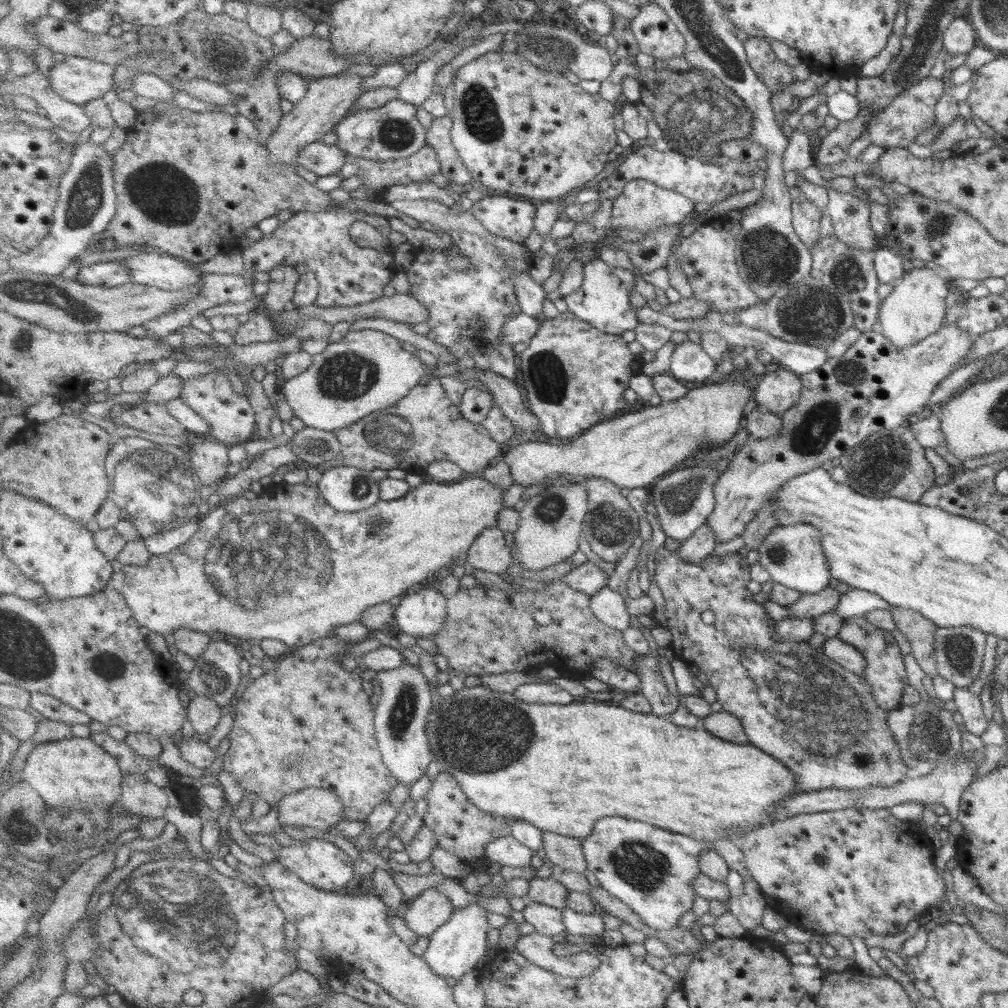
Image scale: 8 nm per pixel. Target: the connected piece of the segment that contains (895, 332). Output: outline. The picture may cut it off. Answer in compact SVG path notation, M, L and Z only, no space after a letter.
M917 264L914 270L905 271L904 276L893 284L892 292L879 305L879 332L899 349L915 345L934 334L943 326L949 289L944 275L934 267Z

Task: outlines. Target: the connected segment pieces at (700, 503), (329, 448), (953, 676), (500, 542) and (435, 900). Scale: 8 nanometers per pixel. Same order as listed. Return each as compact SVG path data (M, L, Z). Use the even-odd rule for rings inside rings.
M702 461L699 465L673 471L654 482L652 496L667 536L684 542L692 538L694 531L707 522L716 504L714 485L721 473L715 463Z
M299 426L296 435L292 438L294 452L299 456L299 460L308 464L315 464L318 468L323 468L334 460L342 456L343 444L335 431L322 430L313 426Z
M972 627L936 630L936 665L938 675L956 687L968 687L982 671L986 634Z
M498 526L484 530L465 559L475 568L500 575L511 569L516 556L506 544L504 531Z
M426 889L402 912L406 923L418 935L431 937L454 916L457 906L440 890Z

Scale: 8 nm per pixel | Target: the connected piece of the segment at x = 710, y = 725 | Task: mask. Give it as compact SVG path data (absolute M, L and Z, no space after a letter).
M711 712L706 719L702 720L702 727L704 730L710 731L716 738L742 745L750 744L741 721L729 712Z

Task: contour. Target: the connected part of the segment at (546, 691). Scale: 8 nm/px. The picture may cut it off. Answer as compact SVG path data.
M526 683L520 685L515 690L515 695L524 702L530 704L572 704L578 701L578 698L568 692L568 690L559 688L553 683Z

